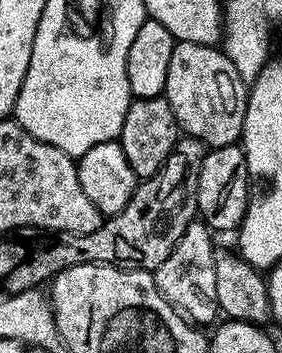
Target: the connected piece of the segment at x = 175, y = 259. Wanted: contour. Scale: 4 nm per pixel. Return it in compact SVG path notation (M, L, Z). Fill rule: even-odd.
M195 218L186 227L184 234L180 234L180 242L176 242L172 254L168 254L162 265L153 271L160 294L164 294L170 305L195 326L213 325L220 316L216 302L216 243L213 238L211 228L202 223L201 219Z

